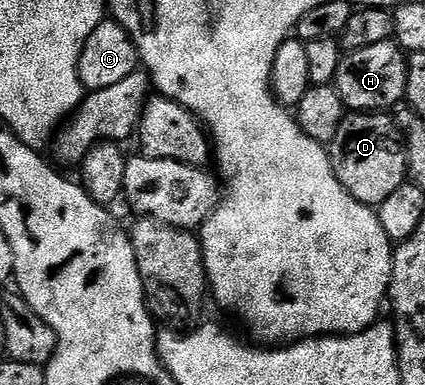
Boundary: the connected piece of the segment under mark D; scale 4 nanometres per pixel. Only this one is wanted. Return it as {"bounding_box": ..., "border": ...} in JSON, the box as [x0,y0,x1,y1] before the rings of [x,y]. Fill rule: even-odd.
{"bounding_box":[328,112,409,208],"border":[[[353,112],[350,113],[335,132],[335,140],[328,143],[329,159],[335,168],[335,176],[339,176],[339,184],[355,196],[365,206],[379,208],[397,188],[407,182],[409,165],[402,139],[394,119],[385,112]]]}

